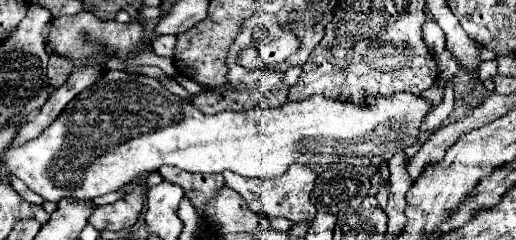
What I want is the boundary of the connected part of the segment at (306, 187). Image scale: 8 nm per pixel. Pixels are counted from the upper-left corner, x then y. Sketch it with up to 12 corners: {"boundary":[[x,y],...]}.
{"boundary":[[291,166],[259,180],[223,172],[225,185],[265,216],[311,222],[317,172]]}

